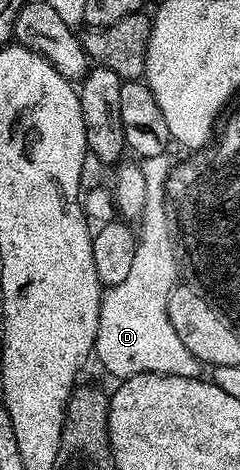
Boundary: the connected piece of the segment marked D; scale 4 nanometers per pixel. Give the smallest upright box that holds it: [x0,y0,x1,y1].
[95,154,202,380]

